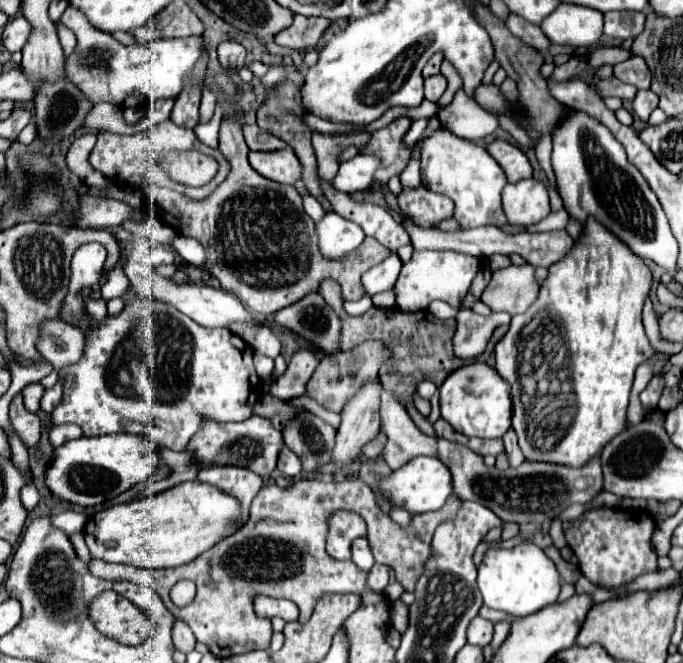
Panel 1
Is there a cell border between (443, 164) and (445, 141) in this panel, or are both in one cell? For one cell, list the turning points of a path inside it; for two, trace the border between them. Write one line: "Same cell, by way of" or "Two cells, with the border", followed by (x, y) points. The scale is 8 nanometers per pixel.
Same cell, by way of (443, 153)

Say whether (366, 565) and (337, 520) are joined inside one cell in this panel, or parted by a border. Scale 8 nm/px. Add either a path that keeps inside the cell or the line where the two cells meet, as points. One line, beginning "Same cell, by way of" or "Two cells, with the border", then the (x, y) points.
Two cells, with the border (351, 560), (352, 543), (357, 538), (366, 536)

